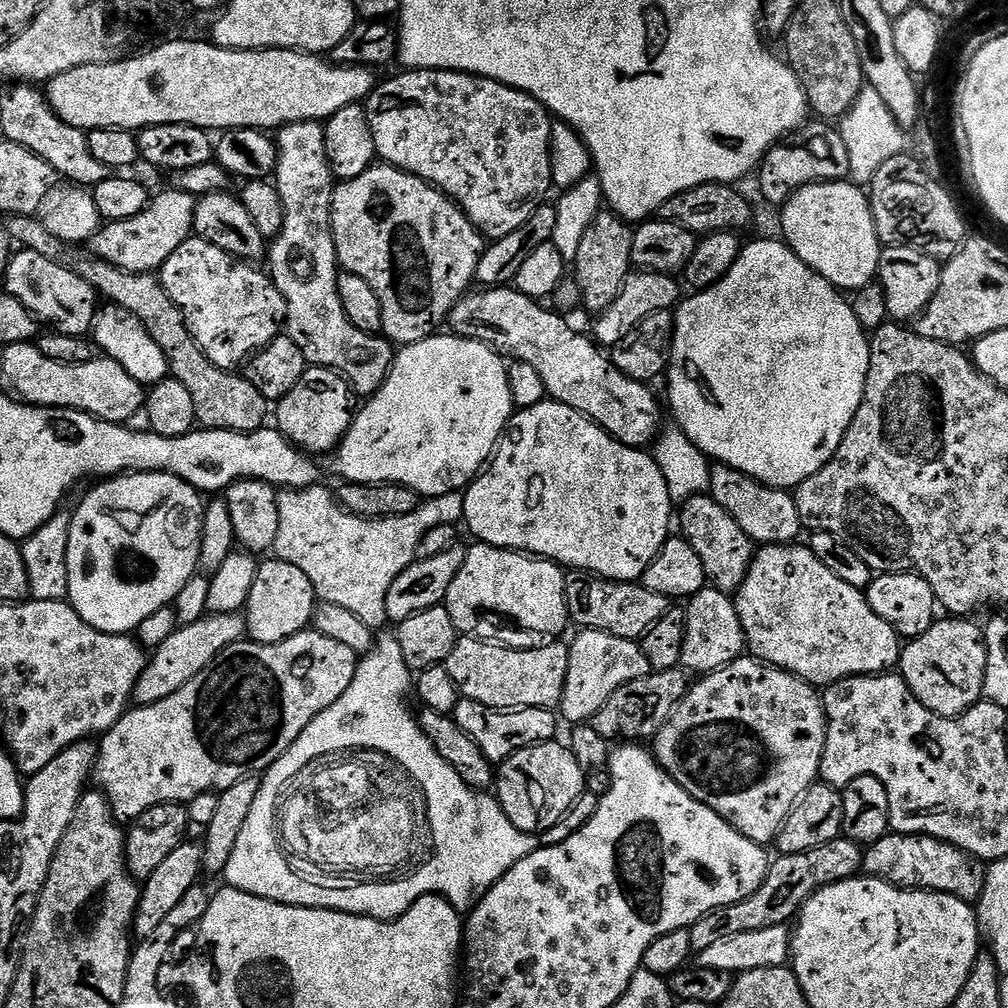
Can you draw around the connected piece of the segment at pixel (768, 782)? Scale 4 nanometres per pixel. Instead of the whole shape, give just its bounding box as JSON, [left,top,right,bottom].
[654,658,828,846]

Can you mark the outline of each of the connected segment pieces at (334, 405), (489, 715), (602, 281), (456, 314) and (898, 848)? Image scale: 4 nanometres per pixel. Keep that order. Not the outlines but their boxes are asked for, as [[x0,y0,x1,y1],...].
[[274,367,354,458],[454,700,558,762],[574,210,633,314],[446,286,662,449],[863,834,986,902]]

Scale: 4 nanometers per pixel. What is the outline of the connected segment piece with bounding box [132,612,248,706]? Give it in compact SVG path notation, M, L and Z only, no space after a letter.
M214 612L204 616L198 622L180 624L147 657L144 669L136 679L136 684L132 690L132 700L137 705L157 704L162 702L162 698L170 698L174 690L182 690L190 678L198 678L202 670L206 670L230 646L241 643L245 639L248 631L248 624L244 621L240 612Z

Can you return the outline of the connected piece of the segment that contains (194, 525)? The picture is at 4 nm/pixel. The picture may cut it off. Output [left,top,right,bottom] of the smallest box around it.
[67,472,204,636]

